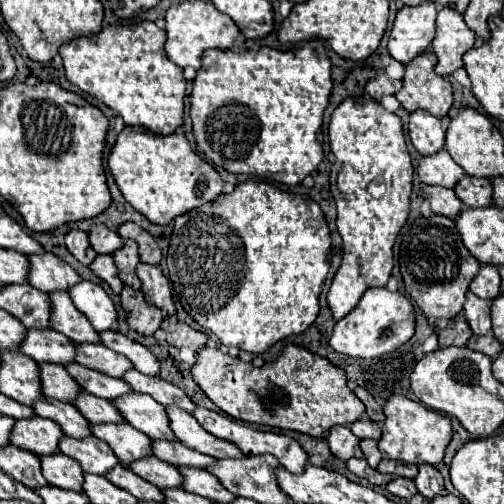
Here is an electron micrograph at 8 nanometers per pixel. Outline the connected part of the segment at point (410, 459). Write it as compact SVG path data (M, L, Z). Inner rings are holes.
M391 396L383 412L385 412L385 422L381 424L383 436L379 440L379 450L385 454L385 458L415 464L415 466L441 464L445 448L451 442L451 420L447 416L429 410L423 404L413 402L405 396Z

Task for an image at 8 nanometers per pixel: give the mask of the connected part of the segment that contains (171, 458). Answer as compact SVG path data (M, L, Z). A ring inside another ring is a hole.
M151 440L151 448L155 450L153 456L157 456L159 460L165 460L173 466L195 466L205 470L209 464L215 462L215 458L205 456L201 452L195 452L187 446L183 446L181 442L155 442Z

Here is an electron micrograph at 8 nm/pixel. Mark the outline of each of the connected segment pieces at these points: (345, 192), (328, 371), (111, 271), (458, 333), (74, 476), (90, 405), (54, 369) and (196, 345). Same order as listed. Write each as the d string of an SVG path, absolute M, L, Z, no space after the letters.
M365 96L359 98L347 98L343 100L333 116L329 126L329 144L331 152L337 158L337 166L341 170L337 174L331 174L331 194L337 202L337 230L343 238L343 264L337 270L333 284L327 294L329 308L333 312L335 320L345 318L363 292L373 286L385 286L393 272L393 244L399 234L399 230L405 226L411 210L411 190L413 190L413 164L411 156L405 144L405 134L399 116L389 114L379 102L369 100Z
M289 344L283 354L261 368L239 358L231 358L217 346L205 346L197 354L197 364L191 370L199 388L227 416L251 424L287 428L313 438L323 438L337 424L351 426L365 414L365 404L347 388L345 372L301 346Z
M99 254L89 268L91 268L101 280L105 280L115 294L121 292L123 282L121 282L119 276L117 276L117 266L115 266L115 262L113 262L113 256L109 256L109 254Z
M459 314L455 320L449 322L449 326L445 330L439 330L439 346L441 348L447 348L447 346L465 346L471 336L473 336L473 332L467 326L465 316Z
M47 454L41 456L41 472L49 484L55 484L57 488L63 490L75 490L81 492L83 484L83 470L79 462L75 462L69 456L63 454Z
M83 392L83 398L79 398L79 402L73 402L75 408L79 408L79 412L93 424L109 424L109 422L123 422L121 412L107 400L103 398L95 398L93 394Z
M41 362L39 372L41 372L41 390L43 390L43 396L47 398L73 402L81 392L79 384L67 374L63 366Z
M165 318L165 322L161 324L161 328L167 332L167 344L175 346L175 348L193 348L193 350L199 350L207 344L209 340L209 334L205 332L199 332L199 330L193 330L191 326L183 324L183 322L177 322L177 324L169 324L169 320Z

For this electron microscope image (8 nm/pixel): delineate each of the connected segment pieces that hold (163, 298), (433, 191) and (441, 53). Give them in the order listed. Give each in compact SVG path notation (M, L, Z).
M139 264L137 276L143 284L141 290L143 290L147 302L151 302L159 310L167 312L169 316L173 316L175 306L173 306L173 298L171 298L171 286L169 286L169 280L163 276L161 268L151 266L151 264Z
M425 186L423 188L423 198L429 200L429 206L431 206L433 214L441 214L441 216L447 216L447 218L457 218L461 208L463 208L463 202L459 202L455 192L449 190L449 188Z
M441 8L437 14L437 36L431 50L439 58L435 72L439 76L451 76L463 68L463 54L475 46L475 32L467 28L463 16L457 10Z

